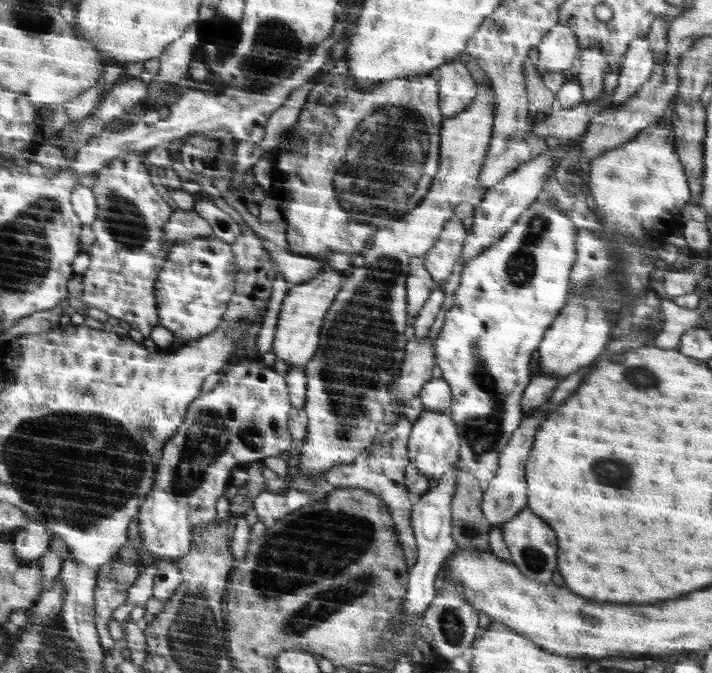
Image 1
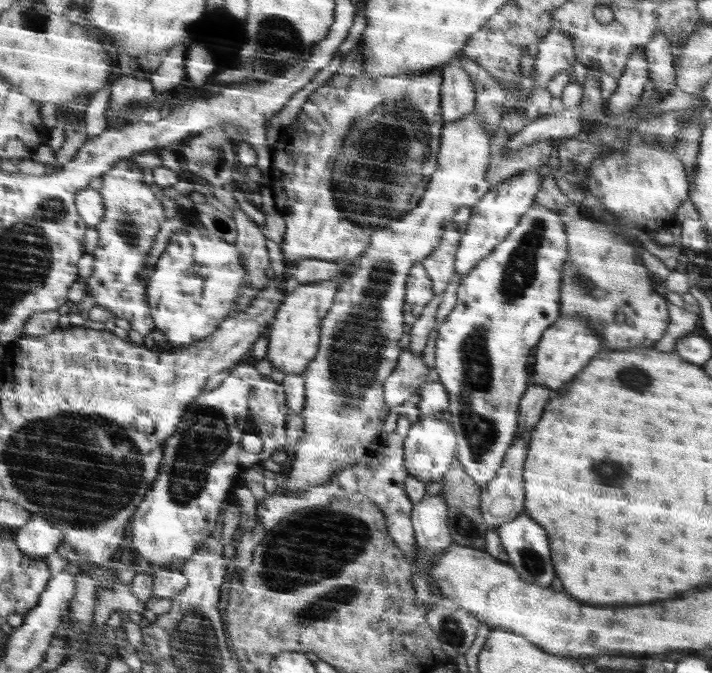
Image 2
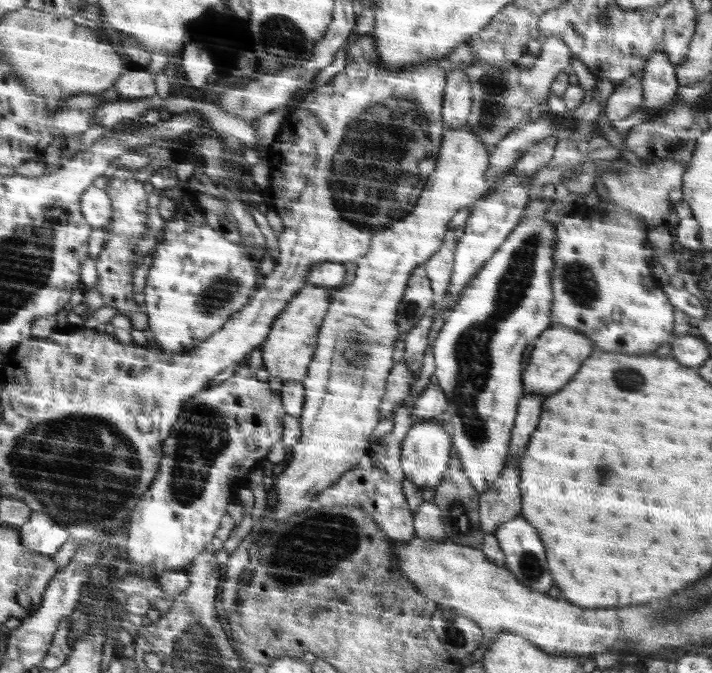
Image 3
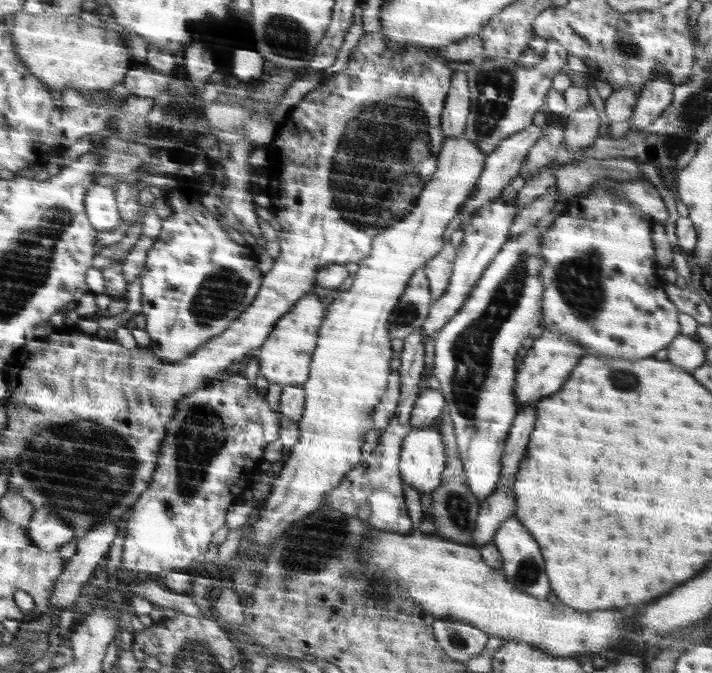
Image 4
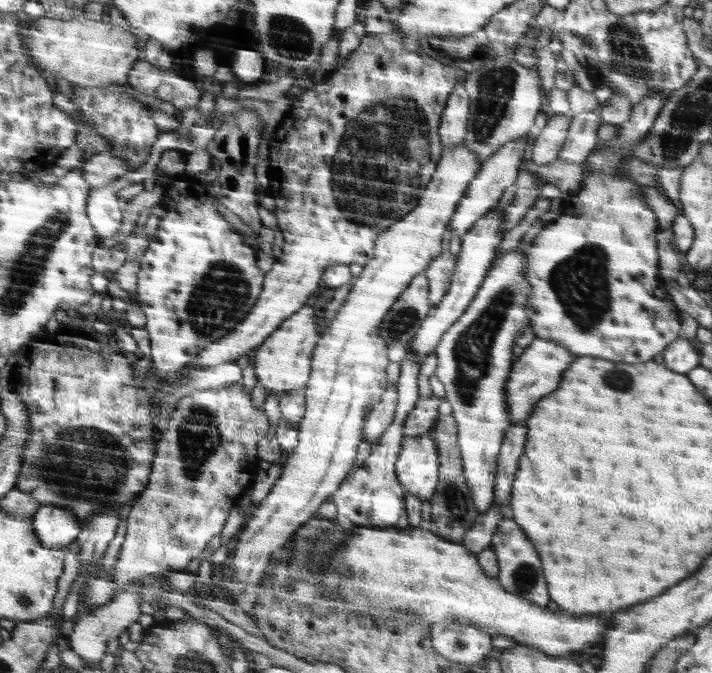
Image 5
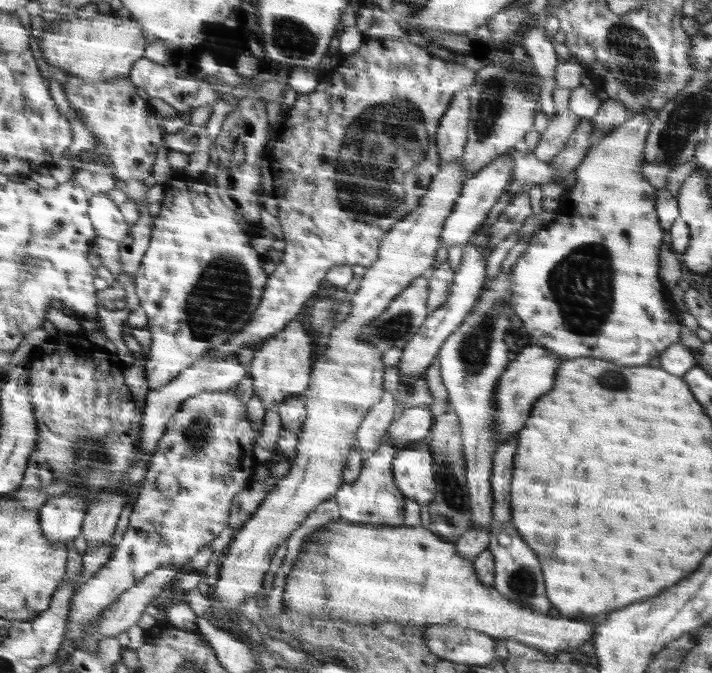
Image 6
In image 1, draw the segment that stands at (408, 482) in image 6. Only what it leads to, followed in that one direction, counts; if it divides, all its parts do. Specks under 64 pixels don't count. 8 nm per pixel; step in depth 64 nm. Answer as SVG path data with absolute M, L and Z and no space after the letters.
M423 411L413 424L408 440L408 459L423 472L426 478L440 479L460 459L460 431L451 414L440 411Z

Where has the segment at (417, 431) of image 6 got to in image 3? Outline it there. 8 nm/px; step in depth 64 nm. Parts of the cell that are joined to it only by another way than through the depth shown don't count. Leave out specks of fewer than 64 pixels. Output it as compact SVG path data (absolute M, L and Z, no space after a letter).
M429 384L414 402L411 418L413 422L424 421L424 419L444 419L448 406L449 399L442 387Z

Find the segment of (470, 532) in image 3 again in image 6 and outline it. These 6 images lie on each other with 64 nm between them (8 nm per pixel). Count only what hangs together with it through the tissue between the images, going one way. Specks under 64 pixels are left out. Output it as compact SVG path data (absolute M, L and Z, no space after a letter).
M448 403L447 411L433 422L433 429L428 435L428 444L435 460L437 493L429 503L430 524L427 529L441 538L454 543L456 538L468 532L473 526L473 511L469 496L468 480L465 476L464 440L461 438L461 419L457 411Z

